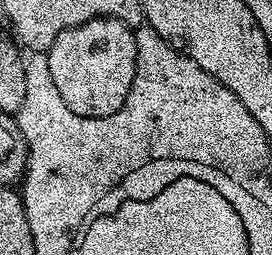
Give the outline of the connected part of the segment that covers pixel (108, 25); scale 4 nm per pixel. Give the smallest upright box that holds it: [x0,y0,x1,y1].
[47,17,139,117]

